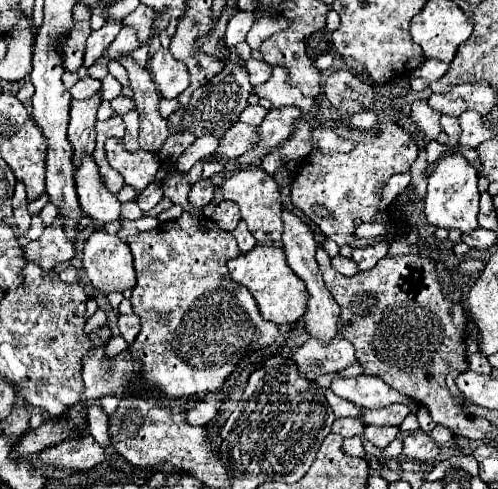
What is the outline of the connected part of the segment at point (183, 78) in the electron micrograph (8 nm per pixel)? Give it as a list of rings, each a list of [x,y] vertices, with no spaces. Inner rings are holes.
[[[160,47],[160,51],[152,55],[150,73],[152,73],[154,83],[158,85],[160,95],[166,99],[178,97],[190,85],[190,75],[188,75],[186,65],[174,59],[172,53],[164,47]]]

